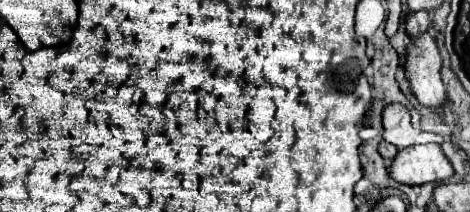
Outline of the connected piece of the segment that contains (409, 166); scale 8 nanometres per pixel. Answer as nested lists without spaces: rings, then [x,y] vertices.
[[[418,144],[398,152],[390,166],[390,176],[406,186],[450,180],[454,168],[438,144]]]

